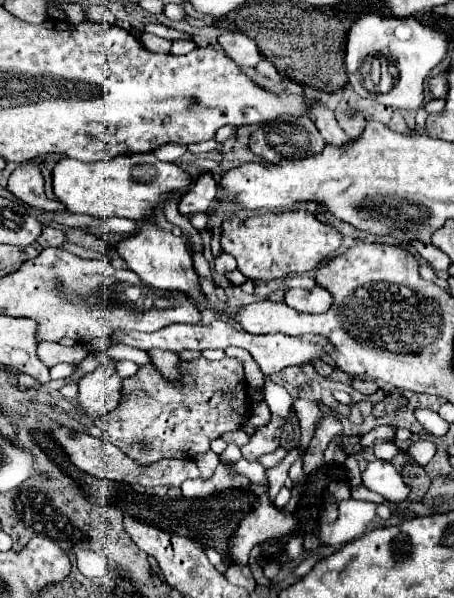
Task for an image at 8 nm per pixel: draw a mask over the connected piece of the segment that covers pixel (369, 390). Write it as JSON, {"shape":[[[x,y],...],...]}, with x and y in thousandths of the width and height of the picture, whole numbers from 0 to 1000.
{"shape":[[[793,630],[780,632],[778,647],[782,652],[806,662],[815,662],[833,652],[833,645],[824,637],[811,634],[795,634]]]}

